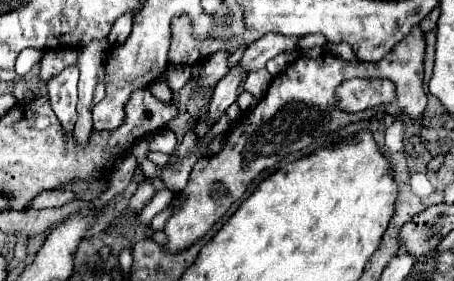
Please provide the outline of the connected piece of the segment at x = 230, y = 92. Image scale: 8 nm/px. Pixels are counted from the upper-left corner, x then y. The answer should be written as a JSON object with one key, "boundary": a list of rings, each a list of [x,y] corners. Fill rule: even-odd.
{"boundary":[[[236,64],[236,66],[230,68],[228,74],[216,84],[214,96],[212,96],[212,102],[210,102],[210,108],[208,108],[208,118],[196,124],[196,134],[206,136],[210,124],[216,122],[216,118],[222,116],[232,102],[236,102],[236,98],[238,98],[238,88],[240,88],[242,80],[246,78],[246,74],[248,74],[248,72],[244,72],[242,66]]]}

